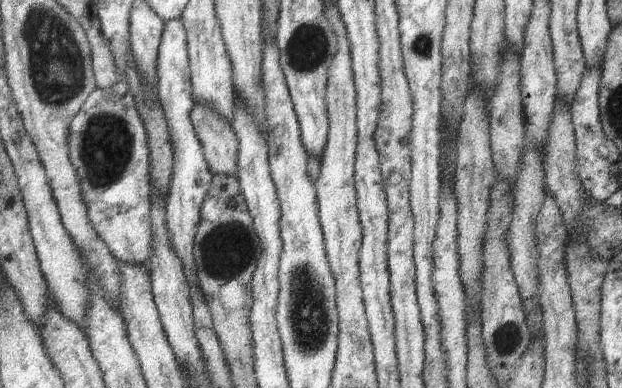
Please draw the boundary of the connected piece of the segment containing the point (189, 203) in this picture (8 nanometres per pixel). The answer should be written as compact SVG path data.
M182 18L164 21L165 29L161 41L160 58L157 63L159 83L157 87L161 107L164 108L167 117L169 131L172 132L173 147L176 148L176 164L173 165L173 179L171 191L167 196L167 215L169 239L173 249L179 255L181 263L184 263L185 275L189 287L193 283L200 283L197 274L196 235L202 224L202 206L208 198L209 190L212 189L214 175L205 157L204 147L201 145L200 136L197 135L196 127L193 127L192 111L196 106L193 101L192 68L190 67L189 55L187 55L187 31Z

